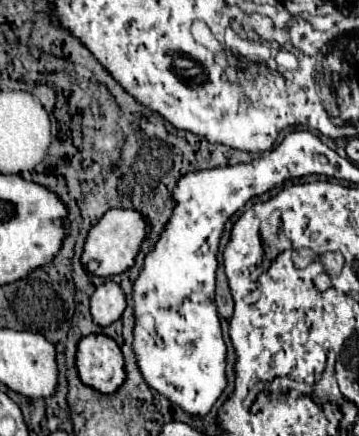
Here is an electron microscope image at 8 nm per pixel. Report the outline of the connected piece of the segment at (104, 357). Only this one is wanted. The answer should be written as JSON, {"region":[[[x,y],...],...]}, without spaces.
{"region":[[[104,333],[88,335],[78,343],[76,365],[80,379],[100,393],[114,393],[126,379],[120,345]]]}

